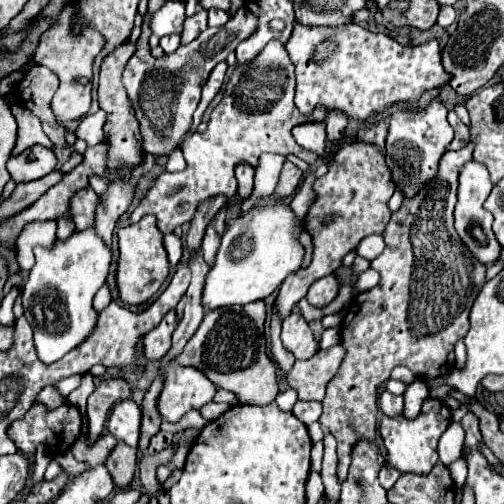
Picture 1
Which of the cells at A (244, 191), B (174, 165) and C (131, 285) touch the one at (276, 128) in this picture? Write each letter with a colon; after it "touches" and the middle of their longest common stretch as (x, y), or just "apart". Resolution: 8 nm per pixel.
A: touches (235, 174)
B: touches (185, 161)
C: touches (156, 222)

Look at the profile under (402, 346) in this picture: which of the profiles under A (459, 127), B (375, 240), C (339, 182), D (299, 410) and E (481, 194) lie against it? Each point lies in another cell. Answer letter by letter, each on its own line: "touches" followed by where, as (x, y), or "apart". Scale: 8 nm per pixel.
A: touches (459, 149)
B: touches (383, 250)
C: touches (387, 223)
D: touches (321, 412)
E: touches (453, 220)

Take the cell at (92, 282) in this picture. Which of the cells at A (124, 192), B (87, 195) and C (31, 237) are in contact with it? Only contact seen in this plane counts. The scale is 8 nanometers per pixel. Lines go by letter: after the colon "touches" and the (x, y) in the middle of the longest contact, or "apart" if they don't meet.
A: touches (101, 238)
B: touches (84, 229)
C: touches (41, 247)

